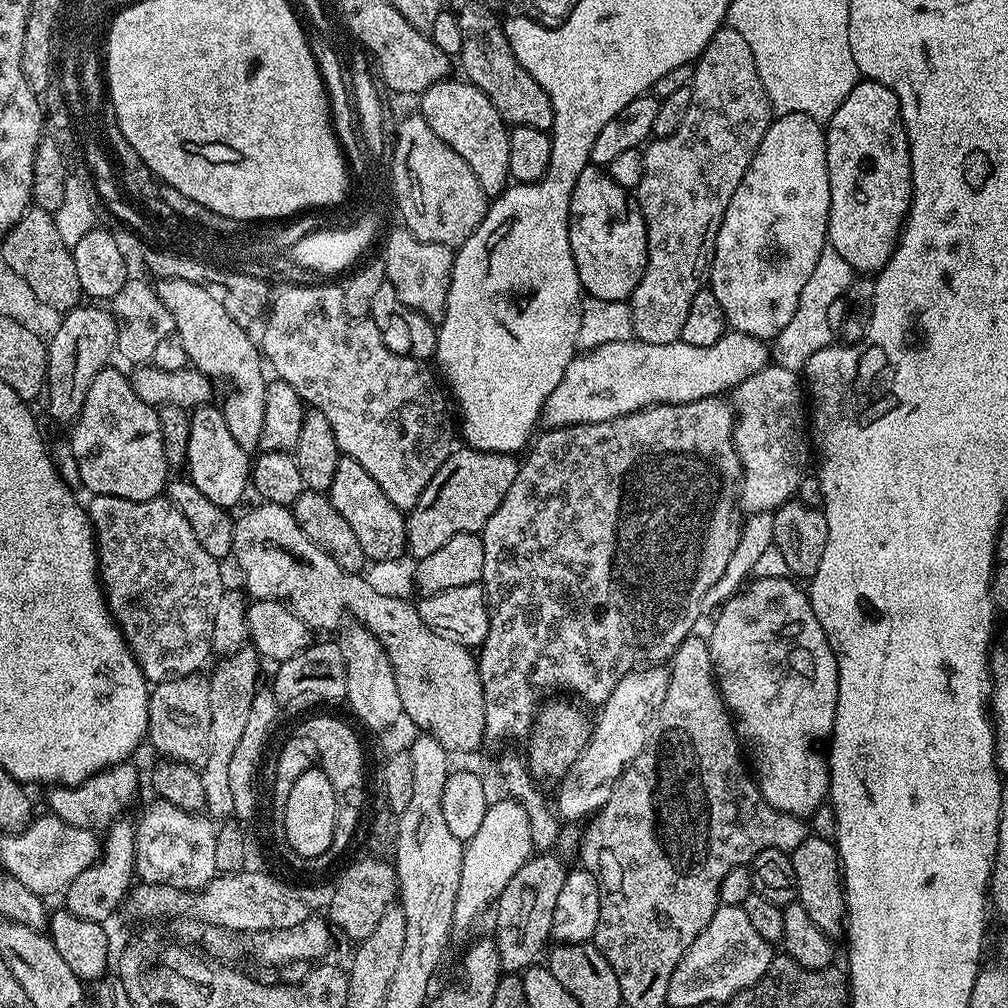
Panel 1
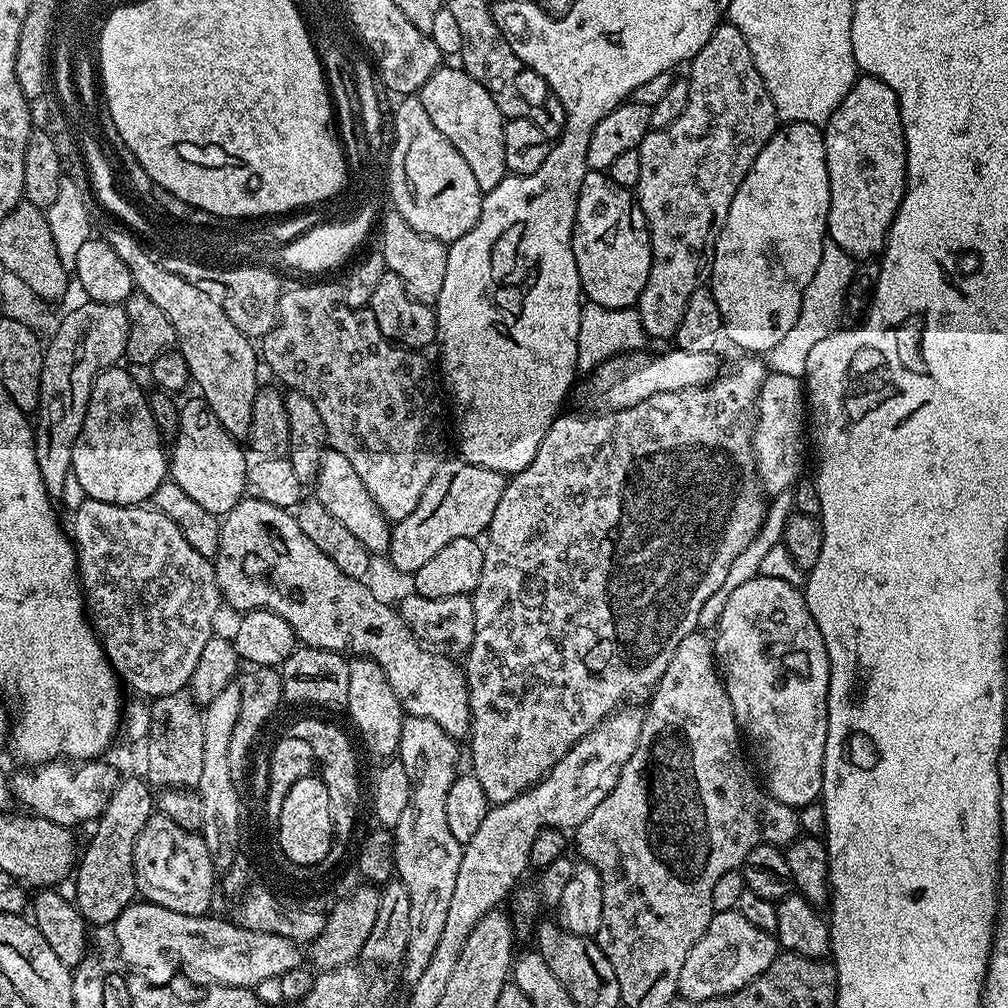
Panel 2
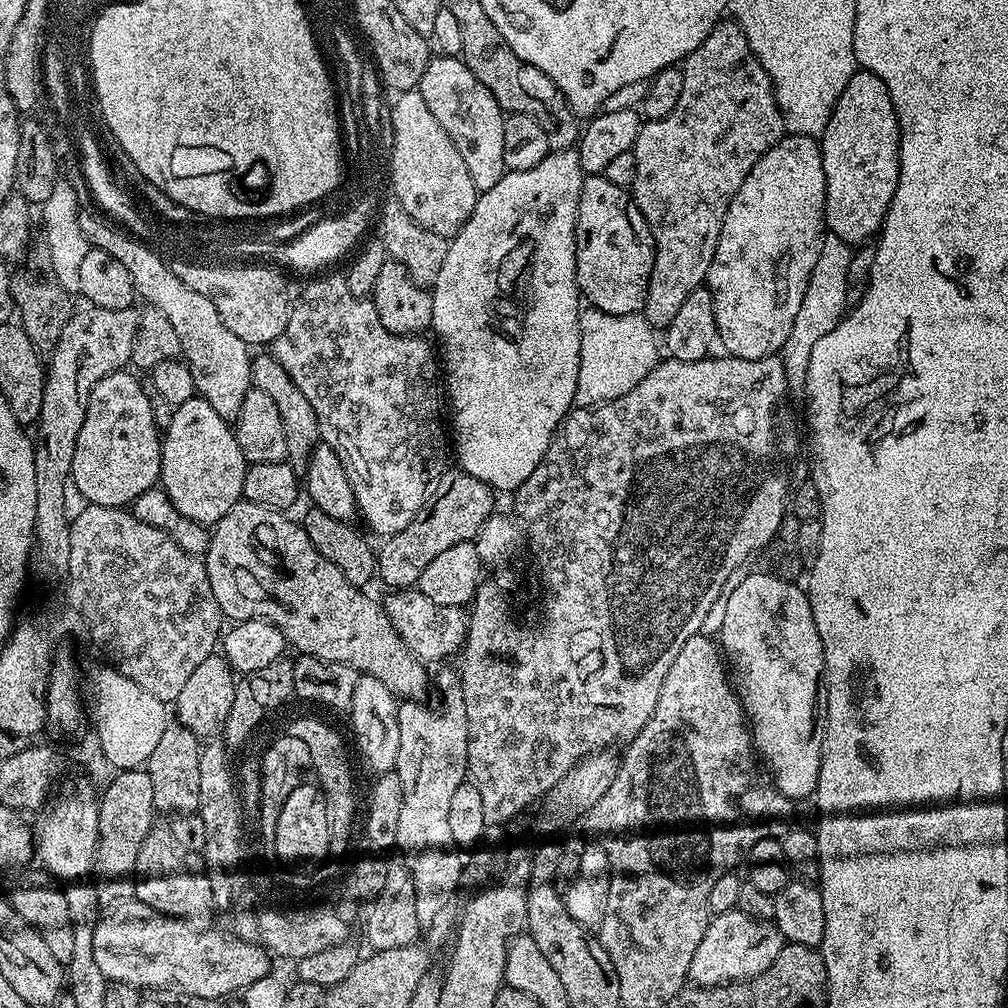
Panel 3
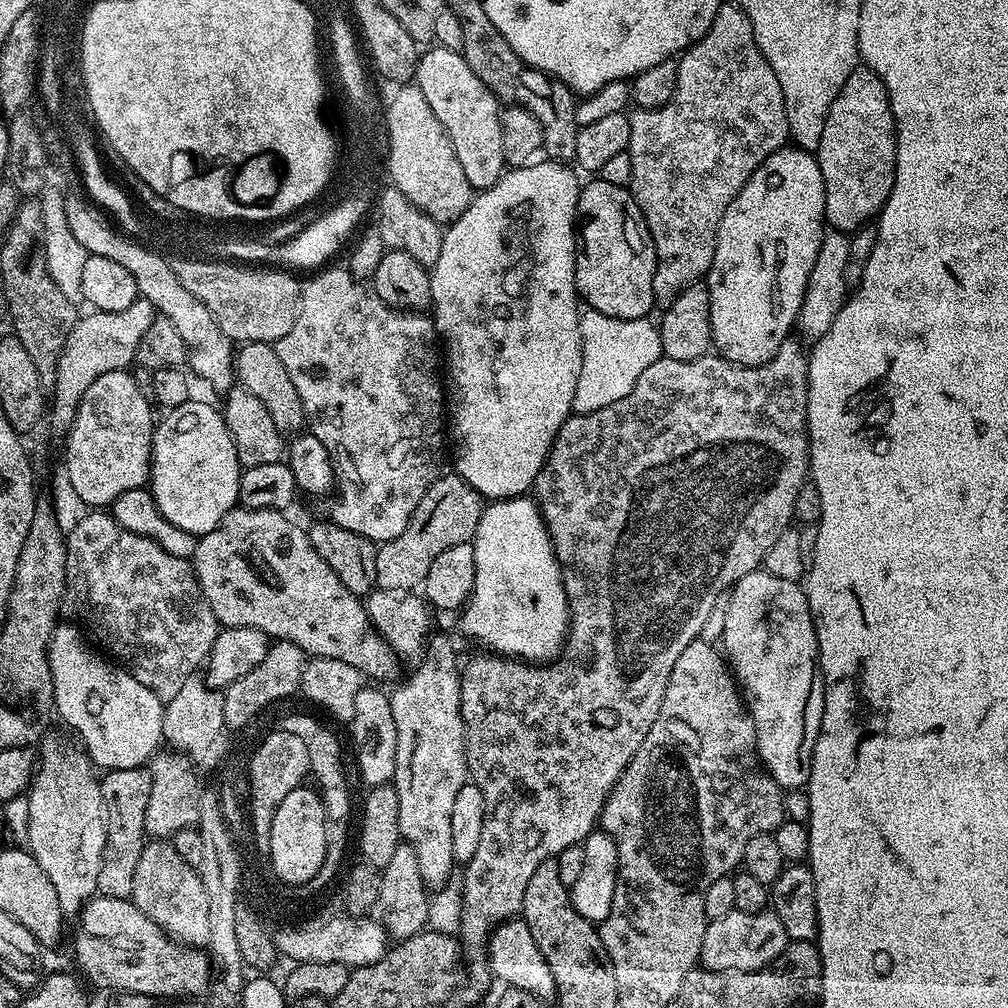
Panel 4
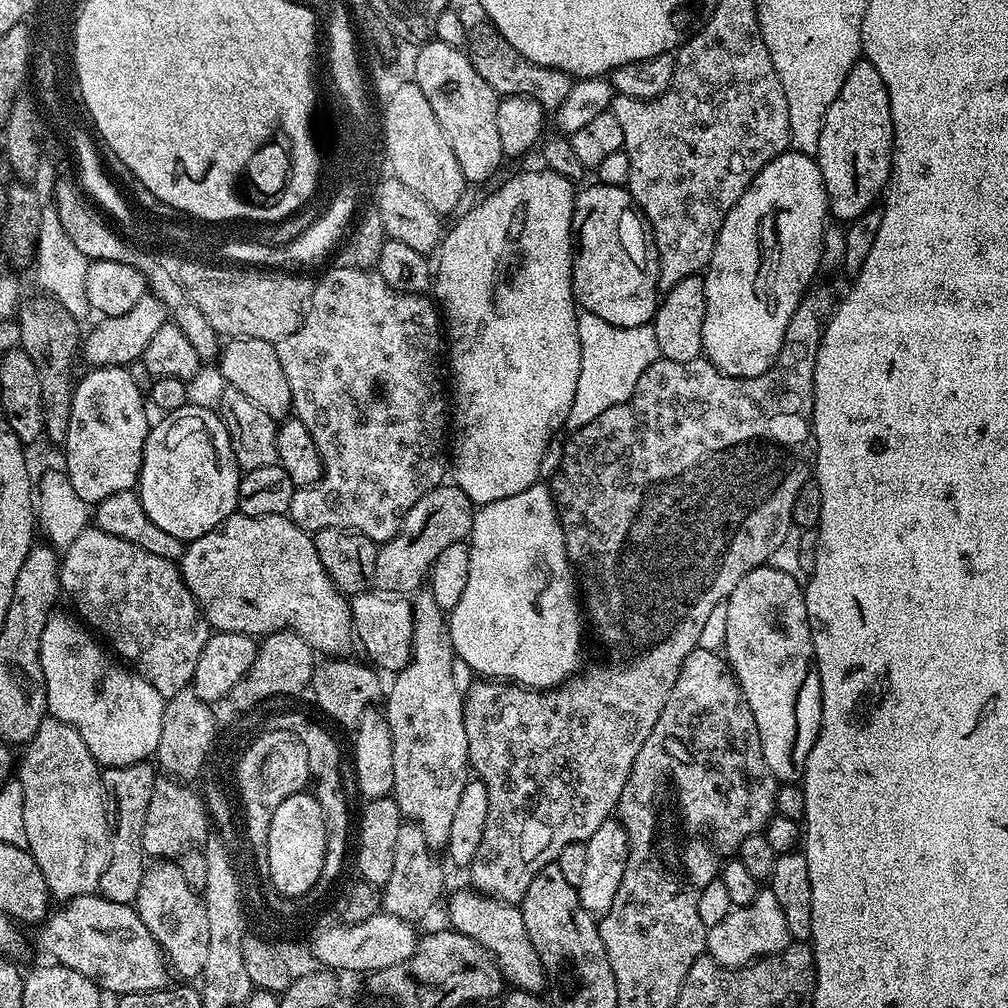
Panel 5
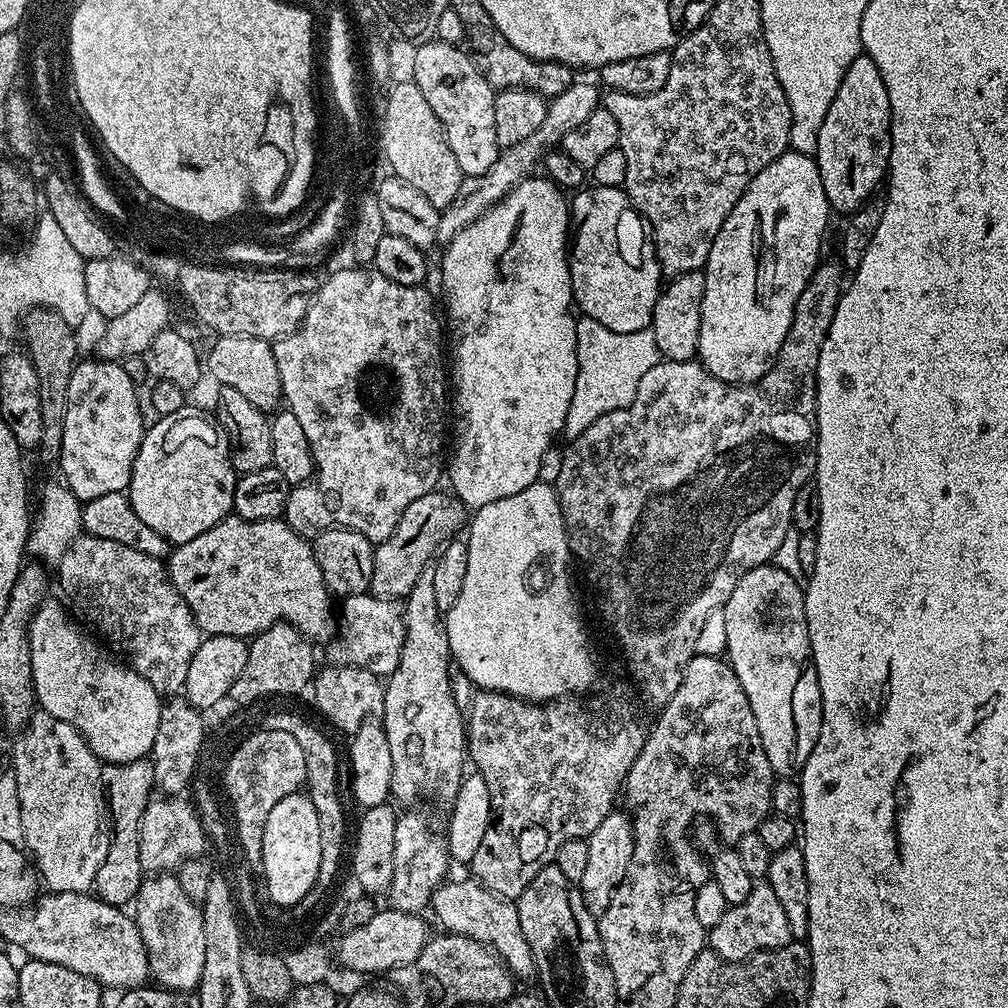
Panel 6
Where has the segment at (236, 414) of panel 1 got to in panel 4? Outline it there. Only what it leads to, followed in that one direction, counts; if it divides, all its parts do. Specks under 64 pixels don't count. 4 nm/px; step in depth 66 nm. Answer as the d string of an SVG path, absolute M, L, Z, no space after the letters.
M112 227L108 234L112 236L112 254L105 254L105 257L130 270L130 274L134 274L134 282L138 286L140 296L149 300L159 315L174 322L178 334L182 334L182 342L186 342L186 364L191 375L195 379L197 376L198 379L205 380L214 391L220 392L219 394L227 393L234 384L234 342L229 336L222 334L216 321L216 314L206 310L206 306L202 306L202 302L194 298L194 294L190 294L190 290L182 286L182 282L178 282L165 257L158 251L144 247L115 227Z

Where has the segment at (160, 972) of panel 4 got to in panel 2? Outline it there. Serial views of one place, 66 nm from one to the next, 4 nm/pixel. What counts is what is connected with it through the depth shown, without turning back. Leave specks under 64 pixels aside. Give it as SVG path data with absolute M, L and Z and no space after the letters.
M133 902L117 918L116 948L132 968L156 976L168 967L181 968L200 986L234 986L255 990L260 982L274 979L301 967L306 956L301 945L290 938L241 928L239 923L219 920L213 914L191 916L166 910L166 906Z

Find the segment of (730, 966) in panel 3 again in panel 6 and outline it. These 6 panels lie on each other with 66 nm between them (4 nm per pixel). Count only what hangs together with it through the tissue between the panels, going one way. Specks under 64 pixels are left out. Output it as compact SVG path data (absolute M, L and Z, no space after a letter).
M767 882L752 885L750 898L741 904L733 904L728 913L707 933L706 940L711 951L717 952L726 962L748 960L757 952L773 952L776 948L785 948L793 939L790 922L786 922L786 910L782 910L774 890Z

